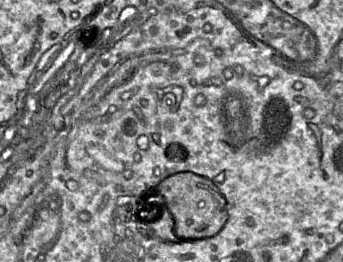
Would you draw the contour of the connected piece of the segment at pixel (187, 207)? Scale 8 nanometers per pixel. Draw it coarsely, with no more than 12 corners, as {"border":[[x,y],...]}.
{"border":[[192,172],[165,178],[142,207],[167,210],[180,240],[209,238],[225,198]]}

